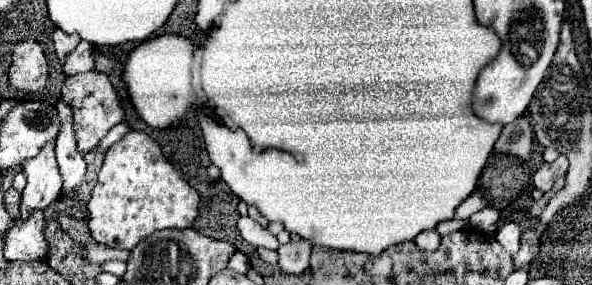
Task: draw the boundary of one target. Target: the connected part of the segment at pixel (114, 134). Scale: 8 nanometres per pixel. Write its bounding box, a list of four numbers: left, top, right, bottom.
[94,123,130,151]

